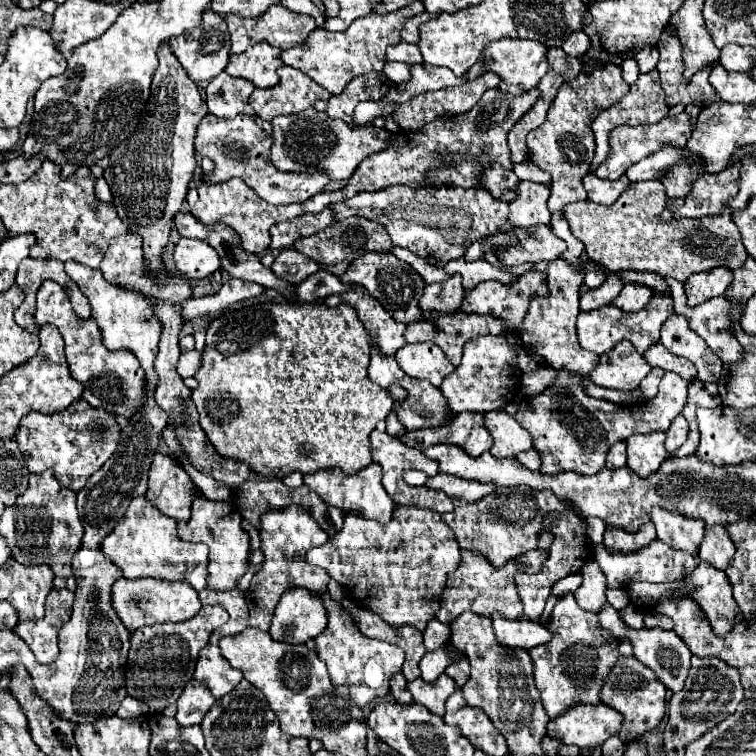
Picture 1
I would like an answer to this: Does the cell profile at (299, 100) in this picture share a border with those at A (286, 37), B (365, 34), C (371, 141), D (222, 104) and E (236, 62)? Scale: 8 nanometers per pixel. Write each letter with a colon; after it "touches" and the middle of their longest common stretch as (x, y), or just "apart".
A: apart
B: touches (310, 78)
C: touches (292, 114)
D: touches (249, 103)
E: touches (276, 84)

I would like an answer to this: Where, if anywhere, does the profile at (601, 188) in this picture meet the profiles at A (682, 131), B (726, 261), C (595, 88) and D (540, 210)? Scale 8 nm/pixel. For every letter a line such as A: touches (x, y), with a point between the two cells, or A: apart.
A: touches (608, 179)
B: touches (608, 204)
C: touches (584, 186)
D: apart

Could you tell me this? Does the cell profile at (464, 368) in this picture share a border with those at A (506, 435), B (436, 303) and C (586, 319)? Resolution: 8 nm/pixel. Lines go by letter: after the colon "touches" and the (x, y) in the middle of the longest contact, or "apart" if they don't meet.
A: touches (495, 409)
B: apart
C: apart

